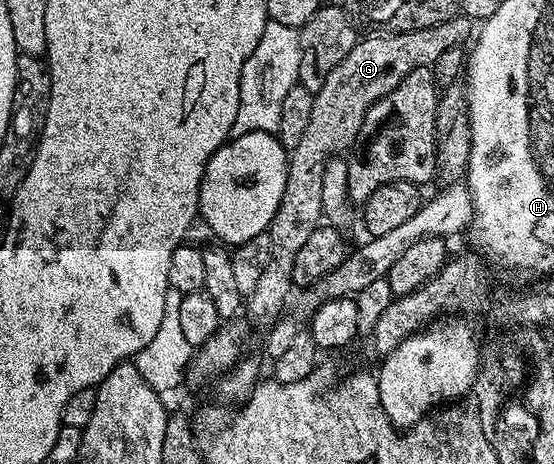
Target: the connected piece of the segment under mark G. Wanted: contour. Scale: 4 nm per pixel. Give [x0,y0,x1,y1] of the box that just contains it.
[246,17,474,319]

